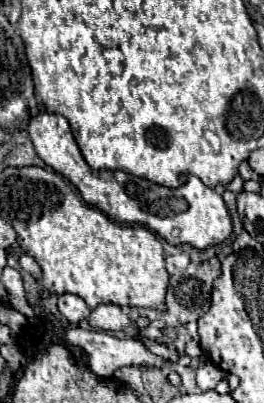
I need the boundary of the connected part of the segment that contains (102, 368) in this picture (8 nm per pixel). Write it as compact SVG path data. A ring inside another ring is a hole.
M70 328L70 330L64 330L62 332L64 338L74 344L74 346L80 346L86 354L88 354L88 364L90 364L90 370L98 376L98 378L112 378L114 372L122 366L152 366L152 368L164 368L166 366L166 360L162 356L156 356L154 352L150 352L142 342L134 340L134 338L128 338L128 340L120 340L120 338L114 338L106 332L100 332L100 330L82 330L82 328Z

